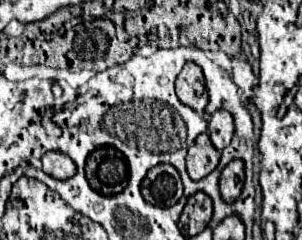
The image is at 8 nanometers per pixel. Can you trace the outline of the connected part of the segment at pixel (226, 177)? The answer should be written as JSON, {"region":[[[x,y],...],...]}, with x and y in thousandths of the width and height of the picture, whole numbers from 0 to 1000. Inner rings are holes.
{"region":[[[765,671],[738,704],[732,746],[725,746],[725,788],[732,788],[738,838],[772,846],[798,813],[805,746],[811,746],[811,729],[805,729],[805,671]]]}

